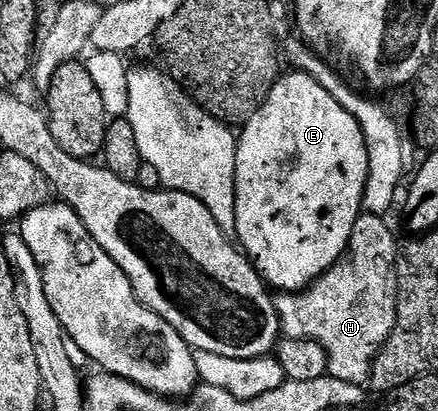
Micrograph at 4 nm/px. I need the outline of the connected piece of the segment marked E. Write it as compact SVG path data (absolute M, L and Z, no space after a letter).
M289 71L278 77L275 87L267 95L263 107L240 130L237 153L236 240L239 242L245 256L252 261L254 268L261 274L261 278L267 286L272 287L274 290L281 289L277 291L280 291L282 294L300 293L301 290L308 289L313 282L320 279L328 269L332 268L333 265L346 256L349 240L353 235L353 228L357 218L362 216L366 184L363 180L363 170L368 163L368 155L365 152L364 135L360 124L311 75Z

